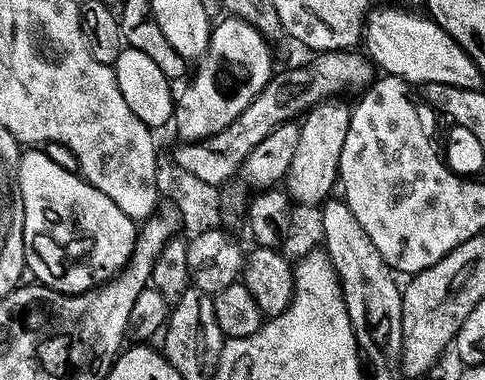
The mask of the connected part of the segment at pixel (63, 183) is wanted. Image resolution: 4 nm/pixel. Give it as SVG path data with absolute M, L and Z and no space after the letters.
M30 148L22 155L18 187L22 193L22 235L26 249L26 268L36 274L39 286L47 286L60 294L88 294L95 288L116 277L130 263L134 245L138 242L139 223L133 222L104 192L87 182L81 173L64 172L60 164L50 158L49 153Z

